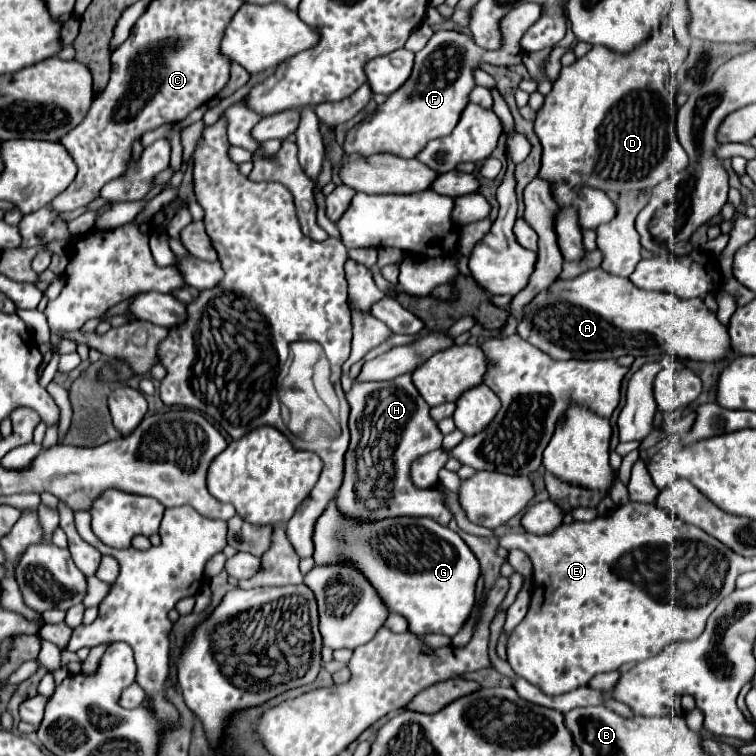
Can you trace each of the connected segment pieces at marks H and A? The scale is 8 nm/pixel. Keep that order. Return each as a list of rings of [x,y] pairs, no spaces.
[[[404,373],[396,379],[376,381],[376,383],[354,383],[352,389],[346,393],[350,403],[350,447],[346,451],[346,467],[344,467],[344,481],[336,497],[336,505],[340,513],[348,519],[358,519],[360,523],[372,523],[374,519],[388,519],[388,517],[432,517],[440,525],[448,525],[452,513],[446,505],[446,497],[438,487],[432,489],[418,489],[412,485],[408,471],[414,457],[422,453],[442,447],[442,433],[436,427],[436,421],[430,417],[430,407],[416,391],[410,373]]]
[[[590,269],[568,281],[554,281],[546,291],[536,295],[528,307],[524,307],[518,335],[548,353],[552,359],[618,359],[620,355],[658,357],[670,355],[672,351],[680,359],[714,363],[732,355],[726,325],[718,321],[716,313],[710,311],[702,299],[678,299],[672,293],[644,291],[634,287],[630,279],[614,277],[604,269]]]

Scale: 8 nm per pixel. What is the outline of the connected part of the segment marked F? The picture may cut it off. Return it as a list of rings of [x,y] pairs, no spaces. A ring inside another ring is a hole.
[[[528,3],[528,5],[520,5],[518,9],[510,11],[505,17],[501,19],[501,32],[502,32],[502,45],[500,49],[496,51],[486,51],[482,47],[478,47],[468,35],[464,33],[456,33],[456,31],[436,31],[430,41],[426,43],[426,47],[422,51],[416,53],[416,59],[414,59],[414,69],[412,69],[412,75],[408,77],[408,81],[398,89],[394,91],[392,95],[388,95],[388,99],[378,105],[376,113],[370,117],[370,119],[364,119],[360,125],[352,127],[346,135],[346,141],[344,141],[344,155],[360,155],[360,157],[372,157],[376,153],[390,153],[390,155],[396,155],[396,157],[404,157],[404,159],[410,159],[410,157],[416,157],[418,151],[422,151],[426,147],[426,143],[430,139],[436,139],[436,137],[446,137],[452,133],[452,129],[456,127],[458,119],[460,119],[460,113],[462,109],[466,107],[468,103],[468,93],[470,89],[474,87],[474,77],[472,77],[472,69],[478,67],[482,61],[484,63],[492,63],[492,65],[502,65],[502,67],[508,67],[508,65],[518,65],[522,61],[522,51],[520,51],[520,37],[524,35],[524,31],[540,17],[540,7],[534,5],[534,3]]]

